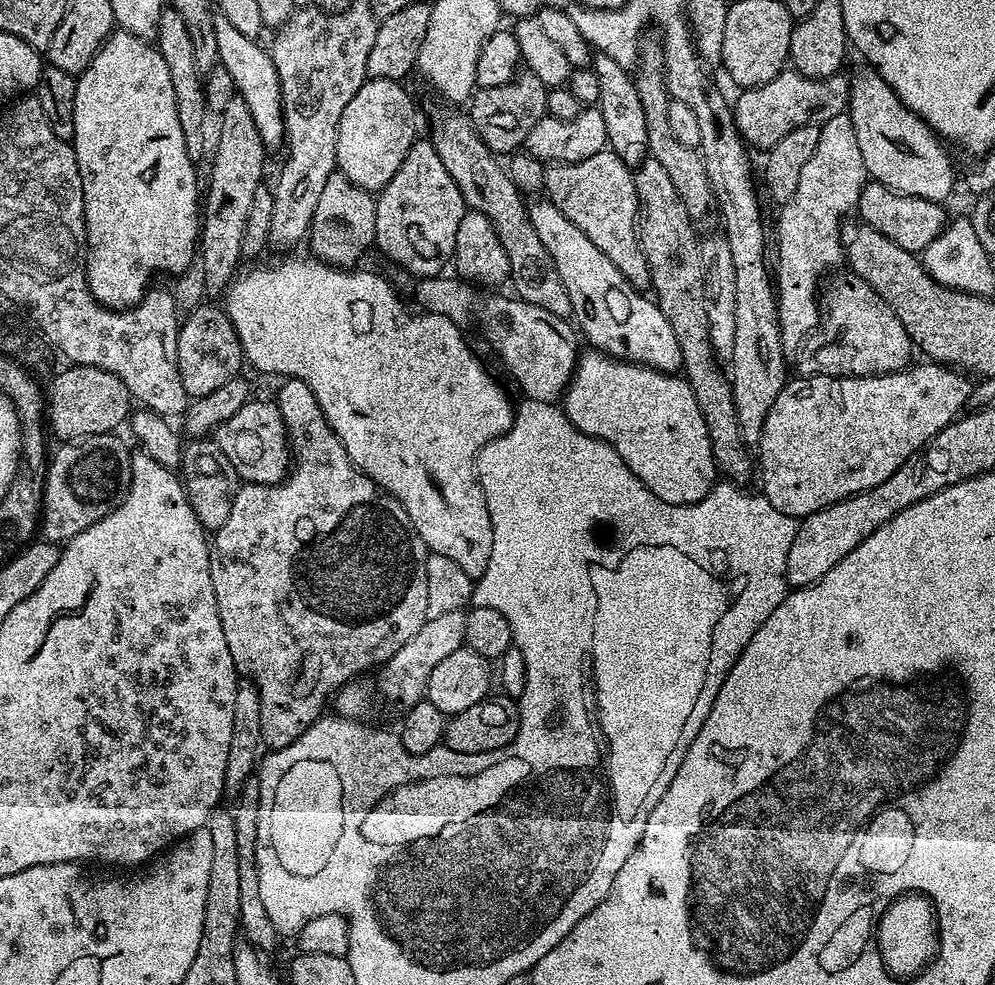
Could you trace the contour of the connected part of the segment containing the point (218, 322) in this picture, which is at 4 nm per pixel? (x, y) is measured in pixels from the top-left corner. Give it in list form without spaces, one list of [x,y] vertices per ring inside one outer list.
[[[201,306],[183,317],[178,334],[178,374],[190,398],[205,396],[225,382],[237,379],[240,364],[245,363],[238,334],[228,320],[228,313],[219,307]]]

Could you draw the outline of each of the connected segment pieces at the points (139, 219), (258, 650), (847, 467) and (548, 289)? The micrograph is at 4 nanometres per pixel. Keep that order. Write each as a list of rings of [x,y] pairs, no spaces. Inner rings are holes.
[[[123,30],[113,31],[112,35],[104,41],[104,44],[98,50],[98,54],[94,54],[91,62],[84,67],[84,71],[79,73],[76,81],[76,93],[74,94],[74,134],[70,141],[76,161],[78,162],[78,170],[82,174],[82,194],[84,195],[84,225],[86,226],[86,238],[88,239],[88,257],[86,258],[86,278],[88,279],[88,289],[90,294],[95,298],[97,304],[102,304],[106,308],[113,310],[123,310],[125,308],[133,308],[135,304],[139,304],[145,292],[150,287],[151,278],[155,272],[172,272],[171,274],[179,274],[190,266],[190,262],[198,255],[198,245],[200,243],[200,222],[202,219],[202,188],[196,185],[196,170],[192,166],[194,164],[193,157],[188,155],[185,148],[185,139],[182,138],[182,126],[178,123],[178,106],[174,102],[174,82],[170,82],[170,70],[166,66],[166,58],[162,58],[162,54],[157,50],[155,43],[149,42],[145,37],[135,36]]]
[[[288,378],[274,395],[274,401],[281,411],[285,424],[287,439],[294,453],[294,463],[290,471],[280,483],[260,485],[245,483],[234,498],[234,506],[230,506],[230,515],[220,528],[215,529],[210,540],[208,557],[210,558],[210,582],[214,582],[214,594],[218,602],[218,618],[222,618],[222,634],[226,634],[226,646],[230,646],[230,654],[236,663],[237,673],[244,672],[251,684],[256,687],[260,699],[260,738],[269,749],[275,750],[290,746],[306,729],[313,727],[321,716],[325,715],[330,701],[339,692],[341,686],[357,679],[367,668],[375,669],[383,664],[418,630],[422,630],[428,619],[426,608],[426,562],[428,547],[414,530],[410,522],[410,514],[395,498],[375,484],[365,472],[359,472],[354,462],[346,454],[342,442],[334,434],[334,430],[326,422],[322,410],[318,406],[318,398],[314,398],[314,390],[306,386],[306,382]]]
[[[916,362],[900,372],[887,372],[881,376],[818,375],[804,376],[799,378],[800,380],[789,379],[784,389],[778,394],[778,398],[774,398],[774,406],[770,406],[770,414],[766,414],[766,422],[762,426],[758,445],[758,451],[760,451],[760,456],[758,452],[758,480],[760,476],[761,482],[764,483],[762,495],[770,502],[770,506],[774,506],[774,510],[782,510],[782,514],[787,516],[803,518],[826,506],[837,504],[839,500],[845,500],[851,496],[857,496],[859,492],[870,490],[886,482],[886,478],[890,478],[890,474],[894,474],[898,466],[905,464],[915,452],[923,448],[925,444],[929,444],[943,428],[948,427],[953,420],[957,419],[965,411],[964,403],[967,405],[972,395],[973,385],[968,384],[969,377],[955,368],[949,368],[947,364],[923,363]]]
[[[436,102],[436,105],[428,112],[428,124],[432,127],[430,139],[434,150],[438,150],[438,158],[442,158],[442,166],[446,166],[446,174],[454,178],[458,190],[462,194],[465,205],[473,212],[481,212],[490,218],[494,230],[498,234],[498,240],[502,242],[502,250],[506,250],[506,258],[510,258],[510,284],[516,287],[515,295],[521,300],[530,302],[534,306],[542,306],[542,310],[550,310],[550,314],[568,318],[572,316],[570,306],[570,294],[566,294],[566,286],[562,286],[562,278],[558,278],[558,270],[554,267],[554,258],[550,258],[550,250],[542,246],[534,226],[528,217],[528,204],[520,189],[510,182],[508,169],[500,164],[497,157],[482,142],[482,138],[474,130],[471,115],[460,113],[459,107],[447,102]]]

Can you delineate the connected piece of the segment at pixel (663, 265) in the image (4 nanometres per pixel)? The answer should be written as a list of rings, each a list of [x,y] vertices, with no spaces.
[[[648,158],[635,169],[636,197],[638,198],[638,231],[640,245],[648,259],[652,274],[651,291],[660,305],[662,314],[670,322],[670,330],[674,330],[674,338],[678,338],[678,346],[682,350],[682,375],[694,390],[694,398],[698,398],[698,406],[706,418],[706,430],[712,439],[712,453],[716,459],[716,467],[721,477],[732,482],[753,479],[754,456],[749,445],[745,444],[732,397],[732,385],[729,377],[719,368],[717,357],[712,351],[710,330],[706,322],[706,294],[704,293],[704,263],[700,249],[701,237],[696,236],[697,225],[688,217],[682,198],[678,198],[678,190],[674,190],[674,182],[670,182],[670,174],[662,167],[662,162]]]

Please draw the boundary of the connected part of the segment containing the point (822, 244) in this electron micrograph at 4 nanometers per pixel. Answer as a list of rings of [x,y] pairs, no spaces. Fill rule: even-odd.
[[[845,114],[838,118],[830,118],[830,122],[819,125],[818,146],[814,146],[814,154],[802,166],[802,175],[798,177],[798,187],[794,190],[794,198],[779,205],[780,217],[776,220],[776,264],[774,260],[774,291],[776,297],[776,313],[780,319],[780,341],[785,353],[799,353],[801,344],[817,331],[820,323],[820,301],[818,289],[820,279],[831,268],[843,265],[846,260],[846,244],[842,239],[844,216],[853,215],[859,205],[860,195],[870,177],[862,162],[862,150],[858,146],[858,138],[854,134],[854,122]]]

